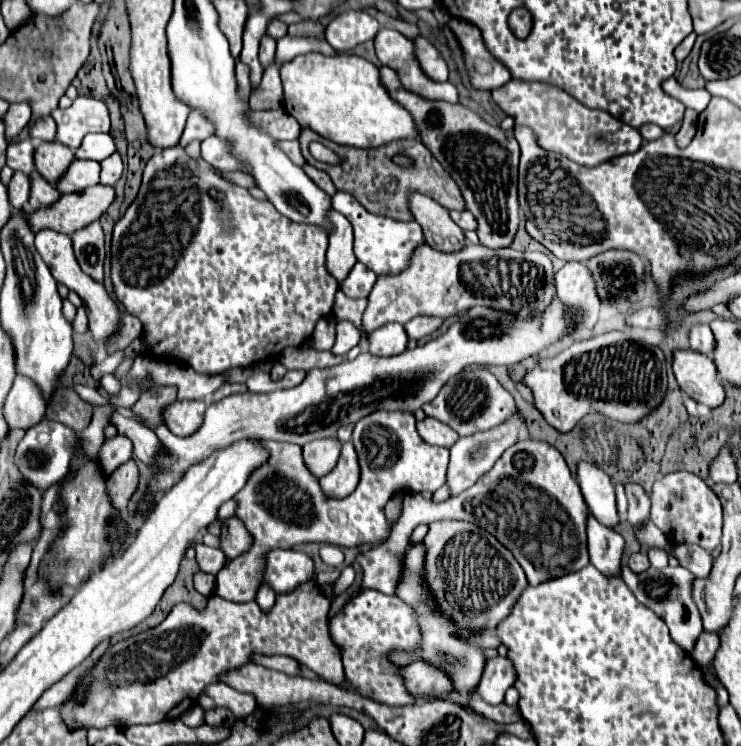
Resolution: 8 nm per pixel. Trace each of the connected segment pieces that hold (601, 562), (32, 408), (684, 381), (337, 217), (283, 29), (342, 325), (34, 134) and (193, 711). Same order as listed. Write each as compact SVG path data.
M593 516L587 522L591 564L605 576L619 576L623 560L623 538L613 528L599 524Z
M17 376L3 408L9 428L29 430L45 418L45 402L29 378Z
M675 350L673 352L673 372L679 382L679 388L689 394L695 402L705 404L707 408L717 408L725 400L725 390L717 368L709 356L701 352Z
M334 209L329 211L328 219L335 227L335 231L329 232L327 268L331 276L343 282L347 278L347 272L351 272L351 268L357 262L353 254L353 230L347 218Z
M275 18L275 20L271 20L269 22L269 26L267 26L267 34L271 34L271 38L275 38L275 40L279 40L281 36L285 36L287 34L288 25L283 22L283 20L279 20L279 18Z
M339 320L337 322L337 340L335 340L335 346L331 348L331 352L345 356L357 344L359 344L359 330L351 322Z
M51 116L39 118L35 124L29 126L29 137L31 143L37 147L44 142L53 142L55 140L55 120Z
M191 706L189 708L189 712L185 712L183 716L181 716L181 720L189 726L189 728L197 728L197 726L201 726L203 724L203 708L201 706Z

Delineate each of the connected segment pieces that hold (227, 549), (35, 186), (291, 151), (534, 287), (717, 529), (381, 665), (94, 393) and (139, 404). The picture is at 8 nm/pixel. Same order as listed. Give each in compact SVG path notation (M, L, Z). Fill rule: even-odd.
M231 516L231 518L227 518L225 522L223 522L223 528L221 528L221 550L223 550L223 554L229 558L229 560L233 560L233 558L237 558L239 554L243 554L249 546L251 546L251 534L245 530L245 526L235 518L235 516Z
M31 172L29 174L29 180L31 180L31 198L29 198L29 206L33 210L39 210L39 208L45 208L45 206L51 206L55 200L59 200L59 192L53 184L47 184L47 180L43 180L37 172Z
M303 128L301 134L299 134L299 142L293 140L293 142L281 142L281 148L285 150L285 154L299 166L305 164L305 160L319 168L319 170L325 170L333 184L337 186L337 190L343 190L343 192L349 192L351 196L355 196L369 212L375 212L375 214L381 214L381 216L391 216L395 220L413 220L411 212L409 212L409 206L407 206L407 196L411 192L421 192L425 196L431 196L433 200L437 200L443 208L449 208L449 210L465 210L463 206L463 198L461 198L461 192L457 188L457 184L453 182L453 178L441 168L441 164L431 156L431 152L419 142L419 140L395 140L395 144L385 144L383 148L347 148L347 146L341 146L341 144L335 144L323 136L319 136L317 132L311 132L309 128ZM317 140L321 144L325 144L329 150L333 150L341 162L337 166L333 164L323 164L323 162L317 162L311 154L309 154L309 144ZM395 154L403 154L407 158L413 160L413 166L399 166L399 164L393 164L393 156Z
M421 244L403 272L377 276L363 314L363 326L371 332L387 322L405 324L419 314L449 318L475 304L523 316L527 308L543 310L555 296L555 292L545 288L543 274L553 274L553 268L549 256L541 252L517 252L511 248L493 250L477 244L447 254Z
M673 472L659 478L649 494L651 498L651 522L675 544L697 544L705 550L713 550L721 544L723 510L715 492L691 472Z
M365 590L357 598L349 600L347 606L337 612L331 620L333 642L341 648L345 666L345 690L359 692L361 696L379 700L391 706L415 704L413 696L407 692L399 668L387 660L387 652L405 650L411 652L421 642L421 632L411 606L401 602L397 596L387 596L375 590Z
M75 385L74 390L80 396L81 399L90 403L92 406L103 406L104 404L108 404L110 399L105 398L99 394L99 392L92 387L84 386L84 385Z
M157 386L147 390L145 394L139 396L139 400L131 406L131 412L137 414L149 430L155 430L155 424L161 422L161 408L165 404L171 404L177 400L177 388L175 386Z

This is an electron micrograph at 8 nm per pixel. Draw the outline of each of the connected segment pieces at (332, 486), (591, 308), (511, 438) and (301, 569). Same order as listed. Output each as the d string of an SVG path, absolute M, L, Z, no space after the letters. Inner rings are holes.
M351 442L343 444L341 456L337 466L319 480L323 492L331 498L345 498L347 494L351 494L357 484L359 484L359 460L357 460L357 452L353 448Z
M567 262L555 274L555 290L557 290L559 300L563 300L565 304L571 304L571 306L579 306L587 312L585 322L575 330L575 334L571 338L567 338L563 342L563 346L567 346L579 332L591 330L595 326L601 302L599 302L599 296L595 290L593 276L587 270L585 262Z
M517 414L493 430L479 432L479 434L467 436L467 438L459 438L455 442L455 446L451 448L451 462L449 462L449 470L447 470L447 484L451 488L451 496L455 496L455 494L467 490L471 484L475 484L509 446L513 446L519 438L525 436L525 430L527 430L525 418L521 414Z
M271 550L265 554L261 584L273 588L275 594L289 594L301 582L309 582L315 574L311 556L299 550Z

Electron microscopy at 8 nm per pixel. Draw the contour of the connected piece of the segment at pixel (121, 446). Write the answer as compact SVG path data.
M115 436L115 438L105 440L101 450L99 450L99 454L97 454L97 460L99 460L103 476L109 476L121 464L131 460L131 454L133 454L133 446L131 446L129 438Z

